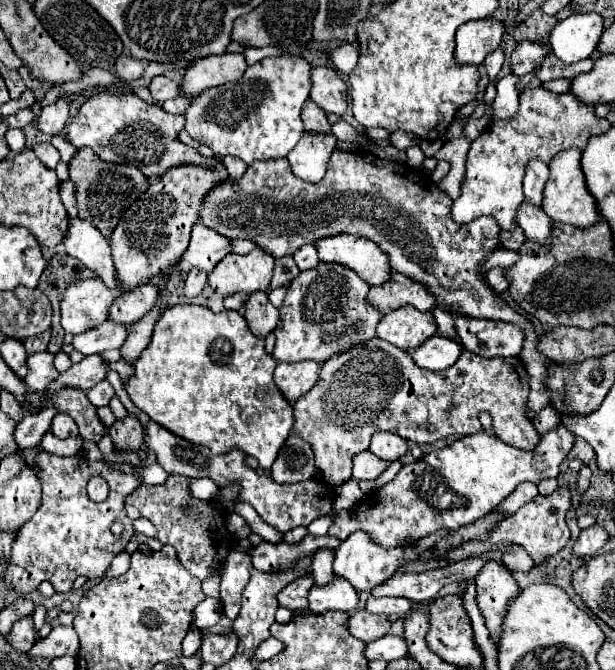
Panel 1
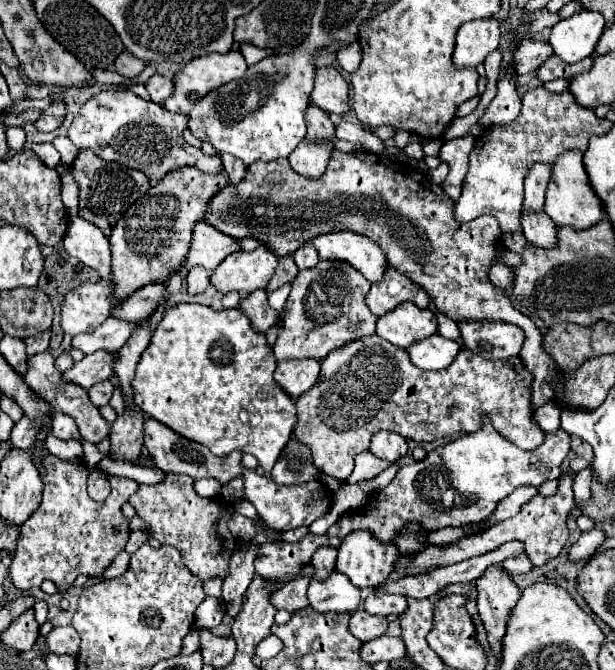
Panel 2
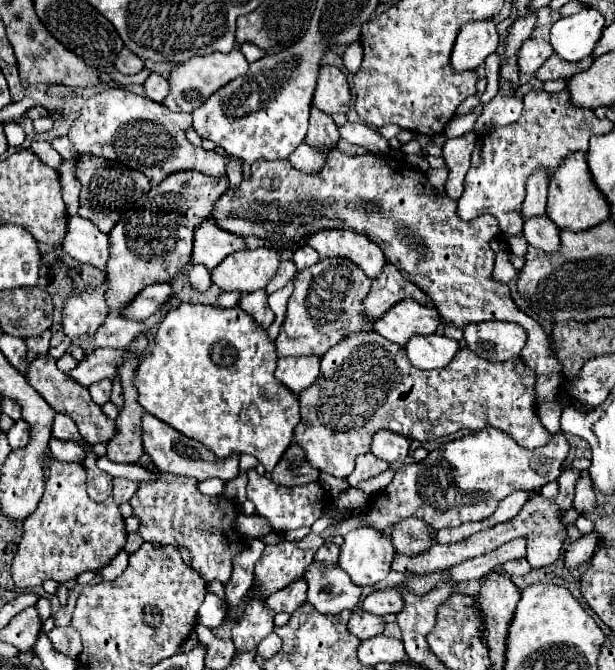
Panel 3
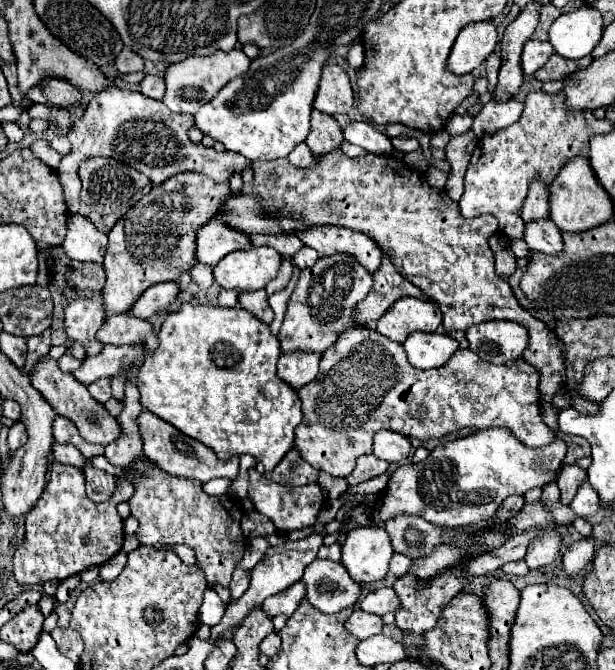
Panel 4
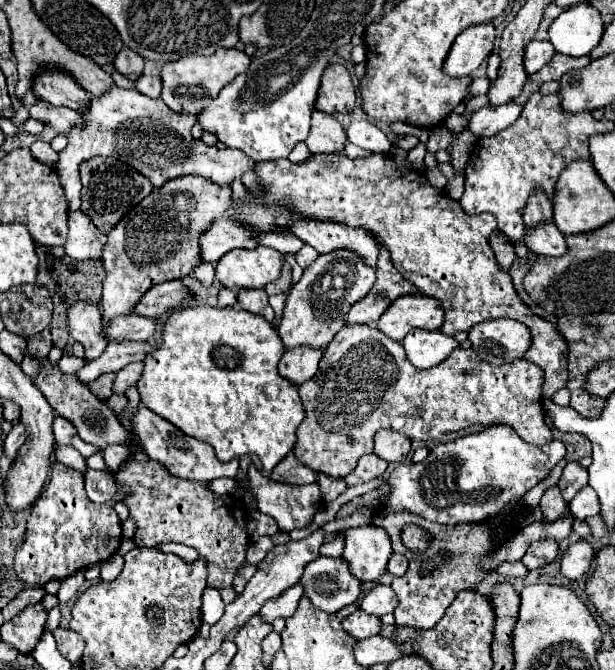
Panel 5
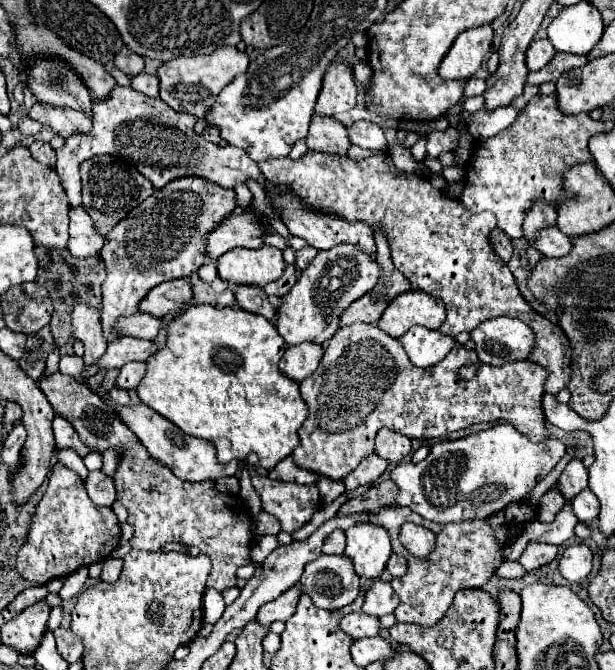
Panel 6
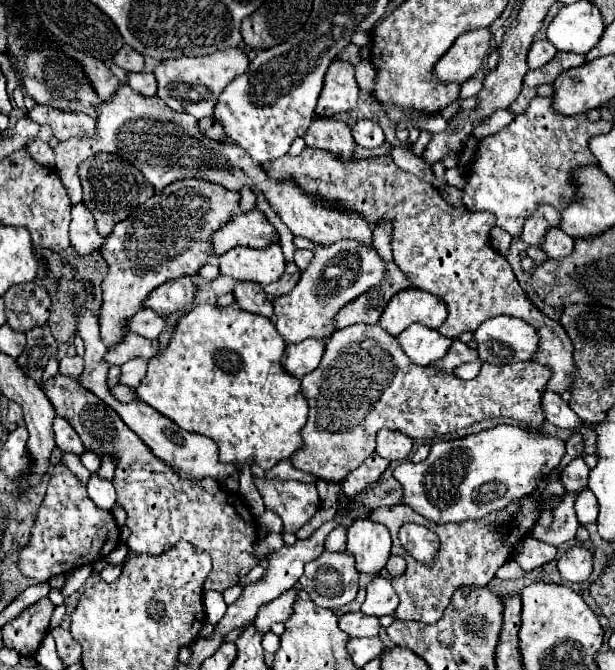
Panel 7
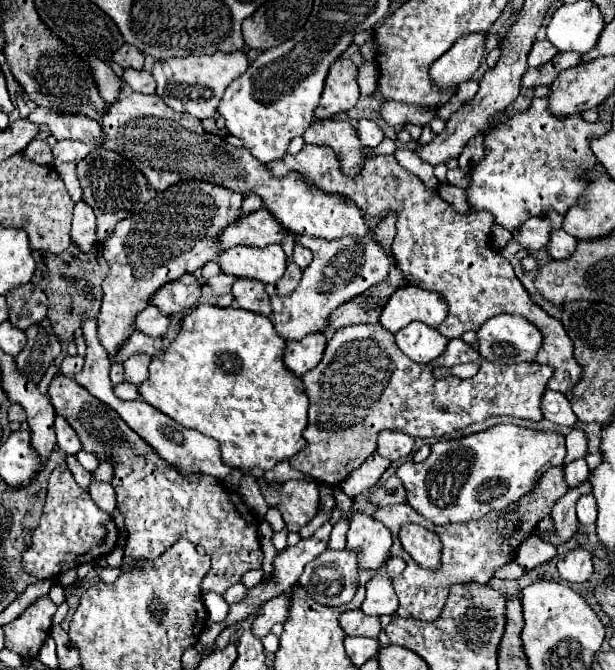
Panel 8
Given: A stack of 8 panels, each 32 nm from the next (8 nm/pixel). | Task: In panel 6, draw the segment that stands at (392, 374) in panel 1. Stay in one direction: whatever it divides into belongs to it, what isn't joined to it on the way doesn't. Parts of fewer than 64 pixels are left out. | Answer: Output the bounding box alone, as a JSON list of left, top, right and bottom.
[292,324,550,480]

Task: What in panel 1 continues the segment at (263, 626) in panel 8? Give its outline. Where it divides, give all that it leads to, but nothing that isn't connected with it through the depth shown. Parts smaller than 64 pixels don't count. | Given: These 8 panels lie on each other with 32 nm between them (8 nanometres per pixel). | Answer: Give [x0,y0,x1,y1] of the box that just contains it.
[278,574,314,612]

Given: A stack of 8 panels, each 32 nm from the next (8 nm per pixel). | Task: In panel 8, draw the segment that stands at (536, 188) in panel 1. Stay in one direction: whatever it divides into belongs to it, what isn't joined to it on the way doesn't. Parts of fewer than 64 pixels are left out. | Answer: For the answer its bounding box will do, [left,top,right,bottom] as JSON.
[514,212,562,250]

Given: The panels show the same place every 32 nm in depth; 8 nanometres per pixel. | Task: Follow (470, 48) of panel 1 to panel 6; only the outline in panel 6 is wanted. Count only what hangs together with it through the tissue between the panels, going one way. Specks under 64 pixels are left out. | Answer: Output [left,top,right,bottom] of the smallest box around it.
[440,24,494,80]

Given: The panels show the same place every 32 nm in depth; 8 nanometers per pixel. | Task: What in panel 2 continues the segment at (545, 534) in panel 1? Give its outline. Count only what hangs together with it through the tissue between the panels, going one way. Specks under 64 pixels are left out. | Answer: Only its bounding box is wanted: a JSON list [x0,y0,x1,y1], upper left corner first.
[396,476,574,569]

